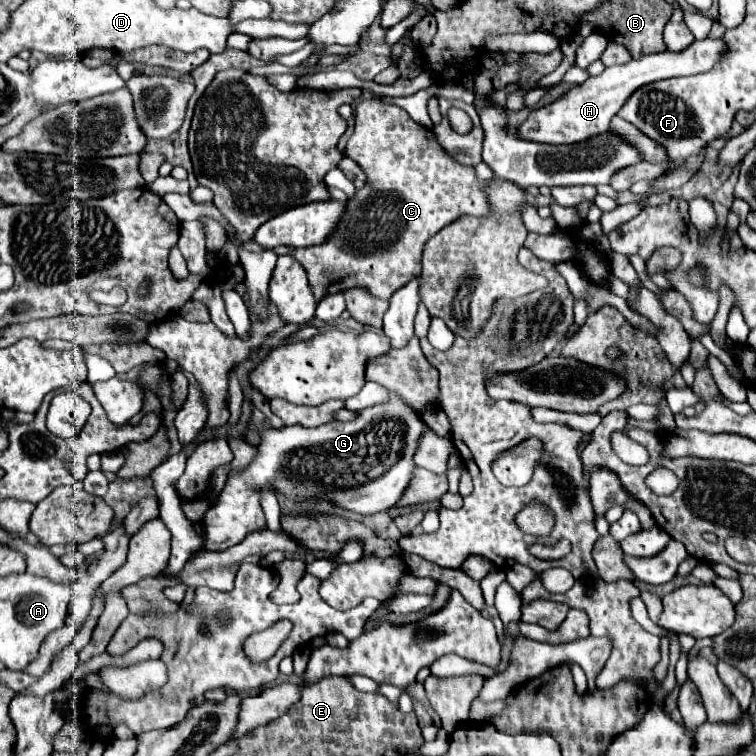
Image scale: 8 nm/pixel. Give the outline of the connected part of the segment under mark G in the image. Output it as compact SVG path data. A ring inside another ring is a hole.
M389 390L385 404L359 410L359 418L349 422L327 422L325 426L305 428L265 428L257 458L241 474L231 474L217 506L205 514L207 550L227 550L239 544L247 534L265 530L265 516L259 496L265 488L281 490L289 498L327 498L341 508L357 514L375 514L393 508L409 478L413 478L417 438L425 432L421 414ZM309 464L309 476L307 476Z

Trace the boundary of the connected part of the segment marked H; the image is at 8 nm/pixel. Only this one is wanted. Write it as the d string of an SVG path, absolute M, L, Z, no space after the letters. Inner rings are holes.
M705 38L705 40L695 40L689 48L681 50L681 52L665 50L665 52L657 52L657 54L645 54L639 60L631 60L623 66L605 68L605 72L601 76L587 78L581 86L567 92L561 100L547 104L539 110L533 110L531 116L527 118L527 122L523 126L519 126L519 134L531 142L541 142L541 144L575 144L575 142L583 142L591 136L603 134L605 130L609 130L611 118L629 100L629 94L633 94L633 90L639 90L641 86L647 86L649 82L707 72L721 58L721 54L723 54L721 50L725 50L723 40Z

